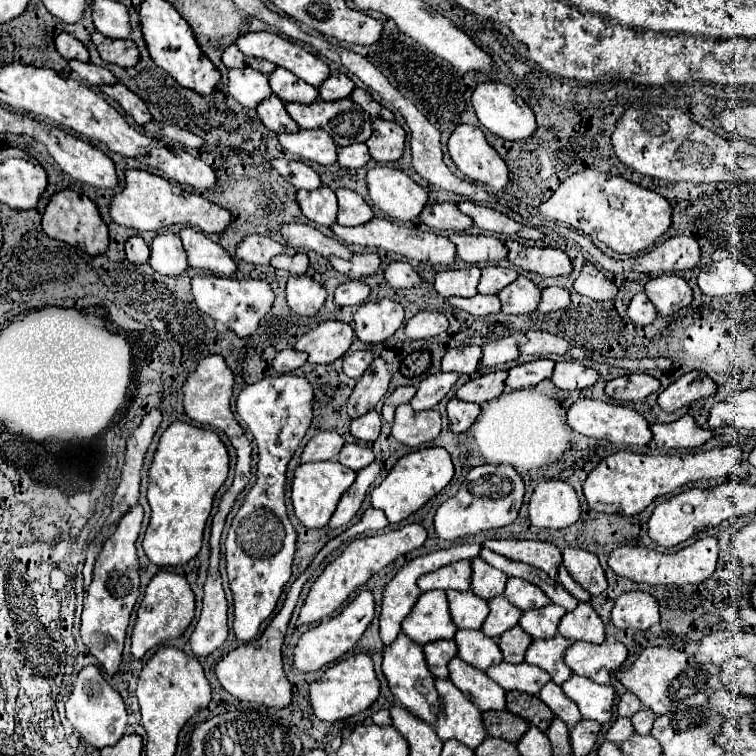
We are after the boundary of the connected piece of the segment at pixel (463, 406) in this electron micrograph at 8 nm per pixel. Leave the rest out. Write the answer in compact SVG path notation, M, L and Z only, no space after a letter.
M452 398L446 406L446 412L448 412L448 418L450 418L450 430L454 434L462 434L474 424L474 420L480 412L480 406L472 404L472 402L462 402L458 398Z

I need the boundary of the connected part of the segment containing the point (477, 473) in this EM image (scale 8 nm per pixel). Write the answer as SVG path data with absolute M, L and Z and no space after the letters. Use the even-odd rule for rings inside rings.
M476 466L468 472L456 496L448 498L434 514L436 534L444 540L456 540L482 530L502 528L516 520L524 498L524 482L512 466Z

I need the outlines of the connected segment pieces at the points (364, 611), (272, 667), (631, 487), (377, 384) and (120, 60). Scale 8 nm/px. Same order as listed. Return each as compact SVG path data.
M364 588L338 616L324 620L318 626L314 626L302 634L302 638L298 640L298 644L294 648L294 666L300 672L314 672L330 662L336 662L340 656L344 656L348 650L352 650L356 646L356 642L360 640L360 636L364 634L364 630L368 628L372 618L374 618L374 596L368 588Z
M368 508L368 510L362 514L362 518L360 518L354 526L350 526L350 528L348 528L344 534L340 534L338 538L330 540L330 542L318 552L318 556L316 556L314 562L308 566L308 570L306 570L304 574L300 574L300 576L294 580L294 584L292 584L290 590L288 590L288 596L286 596L286 602L284 602L282 610L280 610L280 612L274 616L274 620L266 626L264 634L262 634L258 640L254 640L254 642L248 642L248 644L238 646L236 650L232 650L230 654L226 654L226 656L218 662L218 666L216 666L218 682L220 682L234 698L246 700L246 702L258 702L258 704L272 706L272 708L286 708L286 706L290 704L290 700L292 700L292 684L290 684L290 680L286 678L284 666L282 666L282 642L284 642L284 634L286 634L290 616L292 616L292 612L294 612L294 606L296 606L296 602L298 602L298 596L300 596L300 592L302 592L304 582L312 576L312 572L320 566L320 562L322 562L328 554L332 554L342 542L346 542L348 538L354 538L354 536L358 536L358 534L364 534L364 532L382 530L382 528L386 528L386 526L388 526L388 520L386 520L386 516L382 514L382 510Z
M738 444L724 446L724 448L712 448L698 454L636 454L628 450L618 450L610 454L606 460L598 464L590 472L590 476L584 482L584 496L592 510L606 512L606 514L626 514L634 516L642 512L654 498L670 494L682 484L696 482L702 478L720 478L732 472L734 466L738 466L742 460L742 450Z
M376 358L370 364L370 368L366 368L364 376L356 382L356 388L348 398L348 416L354 420L374 410L374 406L388 392L388 384L390 384L390 374L388 374L386 362L382 358Z
M94 32L92 42L96 44L100 58L108 64L116 64L120 68L132 68L138 62L140 52L132 40L110 40L100 32Z

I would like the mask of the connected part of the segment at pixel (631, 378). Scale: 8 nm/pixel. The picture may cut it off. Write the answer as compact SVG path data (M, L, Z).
M628 374L606 384L606 394L616 402L644 400L656 390L660 390L660 382L648 374Z

